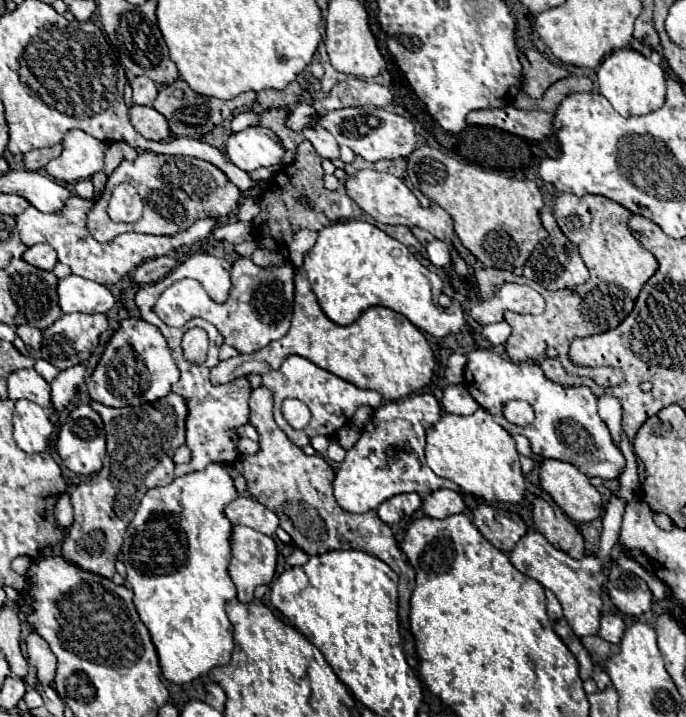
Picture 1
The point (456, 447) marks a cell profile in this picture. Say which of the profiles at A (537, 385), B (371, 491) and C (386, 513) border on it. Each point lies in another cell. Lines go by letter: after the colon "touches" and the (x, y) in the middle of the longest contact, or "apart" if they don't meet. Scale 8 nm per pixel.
A: touches (495, 420)
B: touches (425, 456)
C: apart

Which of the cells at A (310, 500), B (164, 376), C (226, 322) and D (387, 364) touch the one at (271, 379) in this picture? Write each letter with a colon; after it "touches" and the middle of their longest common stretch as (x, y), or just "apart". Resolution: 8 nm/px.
A: touches (276, 422)
B: apart
C: apart
D: touches (326, 370)

